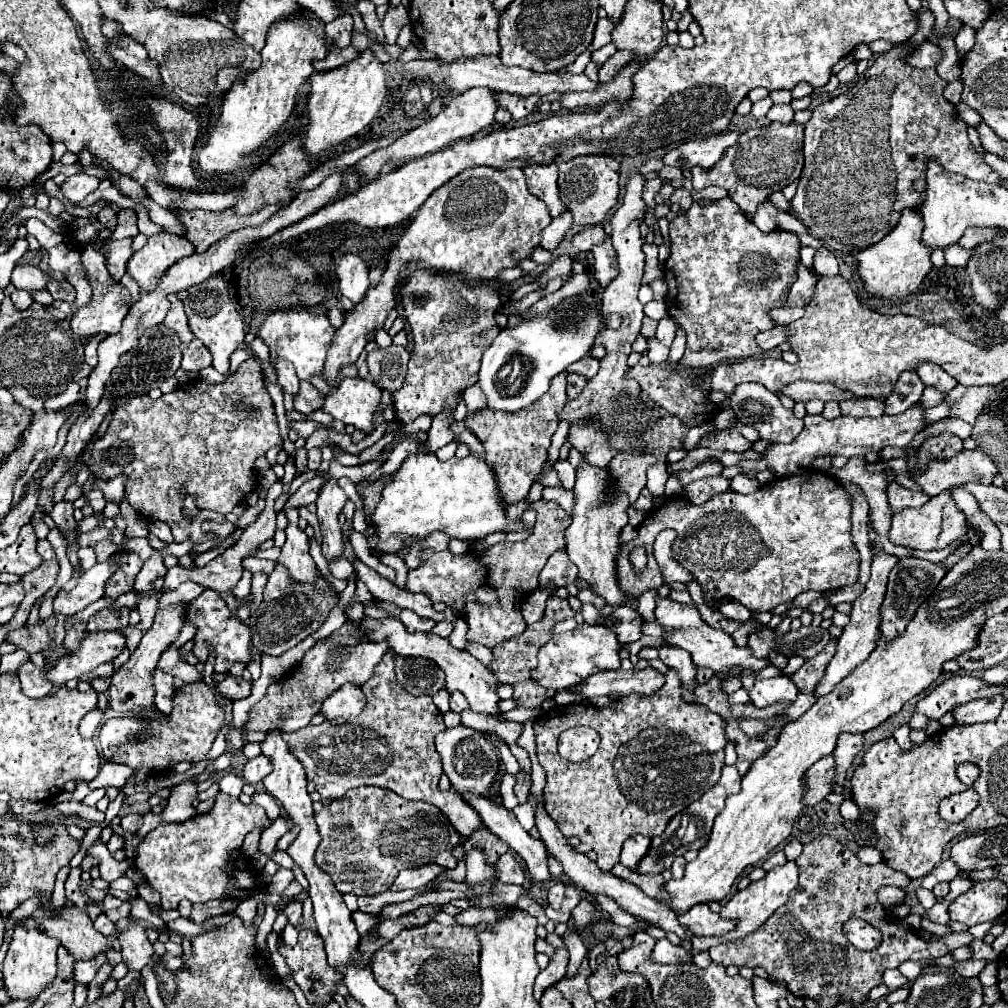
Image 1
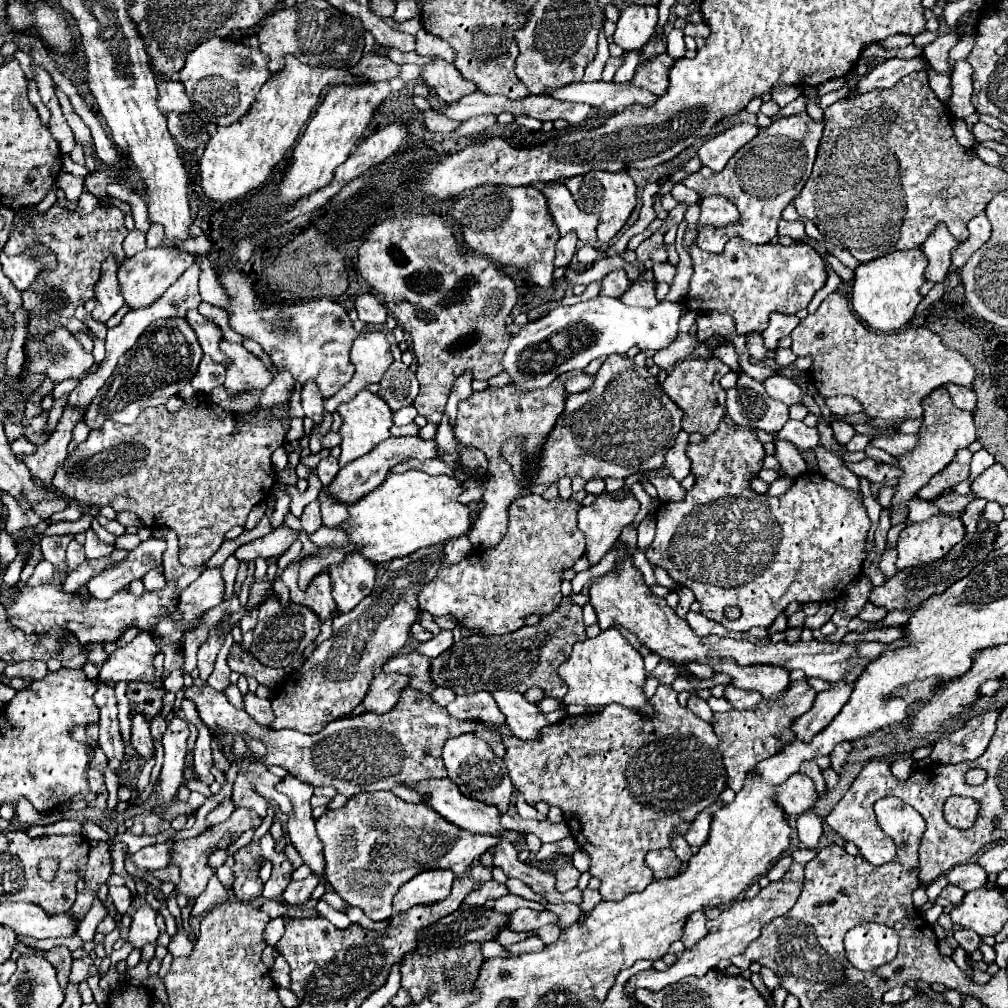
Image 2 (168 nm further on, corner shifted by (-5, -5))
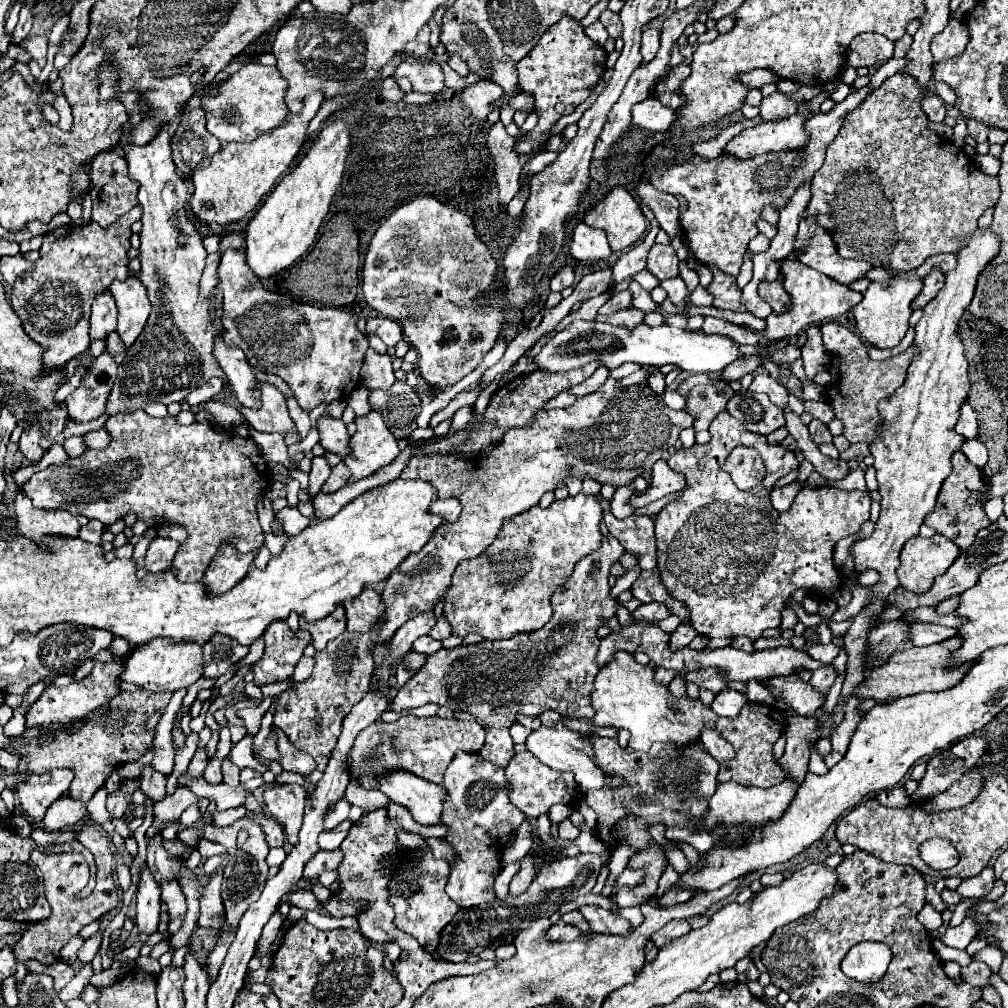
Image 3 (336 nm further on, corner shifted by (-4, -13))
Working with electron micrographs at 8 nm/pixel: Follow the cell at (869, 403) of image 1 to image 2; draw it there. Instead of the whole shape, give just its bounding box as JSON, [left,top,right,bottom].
[824,396,862,416]

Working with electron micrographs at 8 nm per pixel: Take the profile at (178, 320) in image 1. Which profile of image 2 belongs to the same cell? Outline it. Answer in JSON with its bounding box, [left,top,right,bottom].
[186,310,228,366]

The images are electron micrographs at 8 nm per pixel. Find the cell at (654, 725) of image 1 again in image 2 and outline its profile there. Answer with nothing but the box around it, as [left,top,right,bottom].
[504,660,726,900]

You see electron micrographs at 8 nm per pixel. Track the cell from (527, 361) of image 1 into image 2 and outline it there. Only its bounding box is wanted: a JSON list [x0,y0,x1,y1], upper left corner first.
[502,296,684,390]

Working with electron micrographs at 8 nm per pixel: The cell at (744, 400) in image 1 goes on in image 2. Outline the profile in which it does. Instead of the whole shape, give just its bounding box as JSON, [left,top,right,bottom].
[726,374,788,432]

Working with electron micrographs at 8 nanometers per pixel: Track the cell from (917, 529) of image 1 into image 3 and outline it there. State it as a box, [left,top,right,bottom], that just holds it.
[897,534,959,592]

